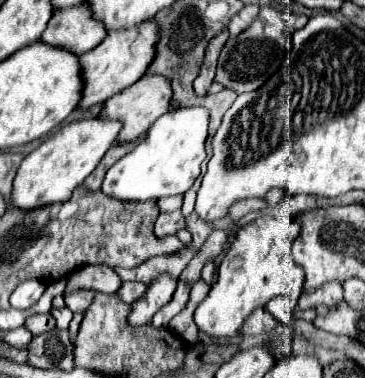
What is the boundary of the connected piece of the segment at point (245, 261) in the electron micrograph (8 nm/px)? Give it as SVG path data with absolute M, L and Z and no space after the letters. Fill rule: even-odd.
M264 212L257 220L239 228L219 266L217 282L195 310L195 324L201 332L217 338L239 336L245 320L257 306L265 306L273 296L287 296L293 290L301 290L303 270L291 256L291 244L299 234L295 219L288 214Z

